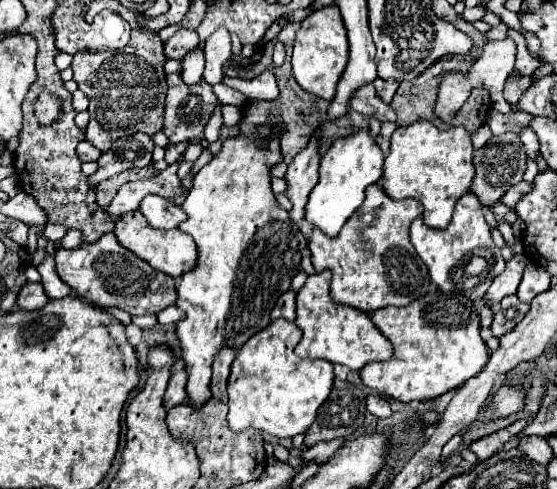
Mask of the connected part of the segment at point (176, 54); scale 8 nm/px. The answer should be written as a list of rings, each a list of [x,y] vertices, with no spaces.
[[[178,30],[168,42],[164,42],[164,56],[166,58],[182,58],[192,48],[198,46],[198,36],[194,30]]]

